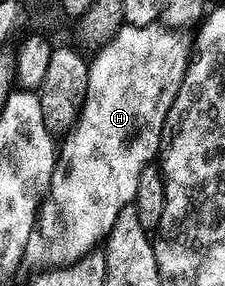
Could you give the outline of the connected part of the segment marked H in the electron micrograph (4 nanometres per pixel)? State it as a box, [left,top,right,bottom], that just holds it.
[28,22,193,270]

